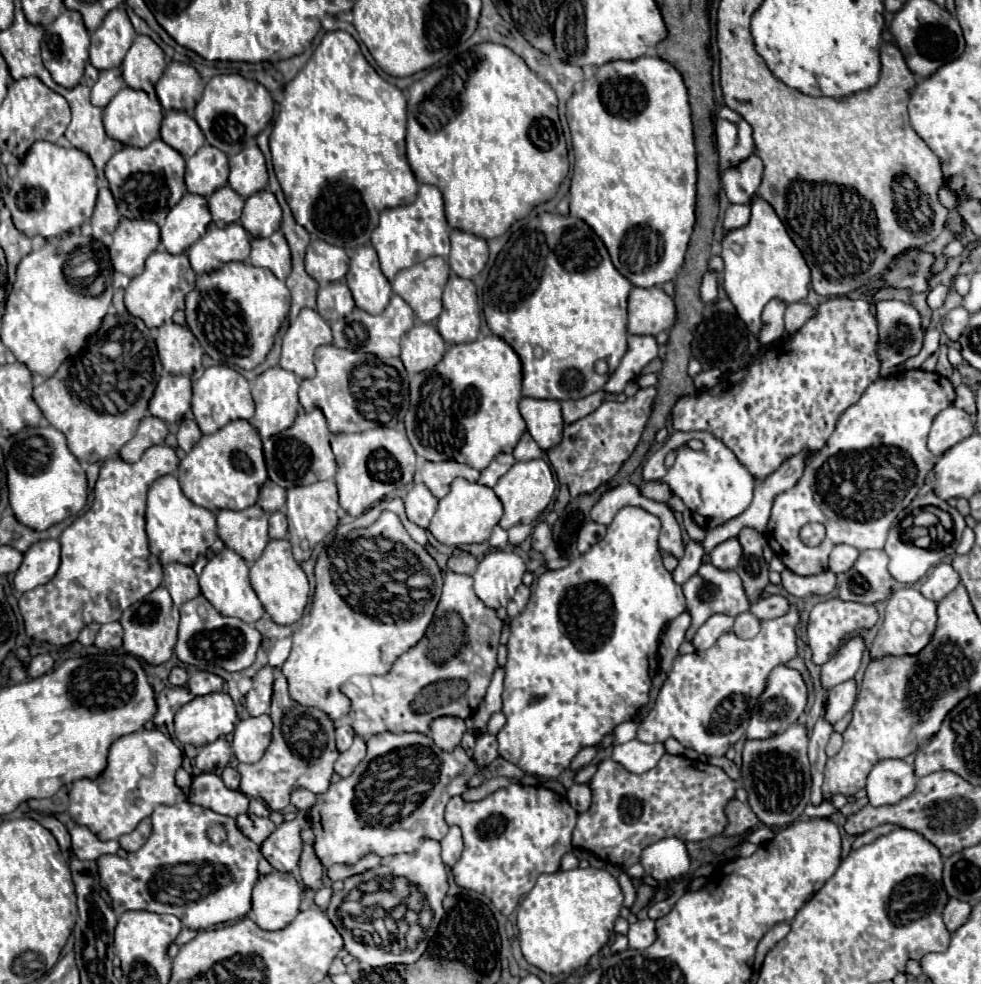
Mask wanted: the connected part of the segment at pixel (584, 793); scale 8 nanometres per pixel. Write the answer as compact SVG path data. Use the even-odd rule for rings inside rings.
M573 784L567 790L567 800L577 812L585 812L591 804L591 788L589 784Z

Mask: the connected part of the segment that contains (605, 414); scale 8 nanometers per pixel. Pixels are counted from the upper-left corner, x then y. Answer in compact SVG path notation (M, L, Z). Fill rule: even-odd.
M655 386L639 388L637 394L625 402L603 402L593 414L565 426L565 440L547 450L547 456L557 474L557 480L569 486L571 498L595 492L601 484L619 472L621 464L633 454L641 438L645 422L651 414L655 394Z

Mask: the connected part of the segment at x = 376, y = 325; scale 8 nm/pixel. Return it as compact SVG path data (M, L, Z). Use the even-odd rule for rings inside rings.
M391 294L389 306L377 314L371 316L365 310L355 308L351 316L333 322L333 338L335 338L335 346L339 348L347 348L347 350L357 350L357 352L371 352L379 358L391 358L391 356L399 356L399 342L401 336L415 324L415 314L411 310L411 306L397 294Z

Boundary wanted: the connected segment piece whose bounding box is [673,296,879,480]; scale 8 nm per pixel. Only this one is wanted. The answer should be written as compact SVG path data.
M829 298L827 302L823 302L819 306L819 312L815 318L807 320L803 324L801 330L797 330L793 334L791 340L787 342L779 342L779 344L773 344L763 356L759 356L753 364L749 364L747 368L743 370L737 370L729 376L725 376L717 386L713 386L711 390L705 390L705 392L699 392L697 396L685 396L677 402L677 406L673 408L673 428L675 430L705 430L705 432L711 432L713 436L721 438L739 458L739 462L743 466L749 468L749 472L755 476L755 478L765 478L765 474L771 474L773 470L777 470L777 466L789 458L789 454L797 454L797 450L803 450L803 448L809 448L811 452L817 452L821 450L821 446L827 442L829 434L833 432L833 426L841 414L841 410L845 410L845 406L851 406L853 402L857 402L857 398L861 396L861 390L865 390L865 386L869 386L869 382L875 382L879 378L879 364L877 364L877 320L875 316L871 314L869 310L869 302L863 300L863 298L857 298L857 300L849 300L849 298Z

